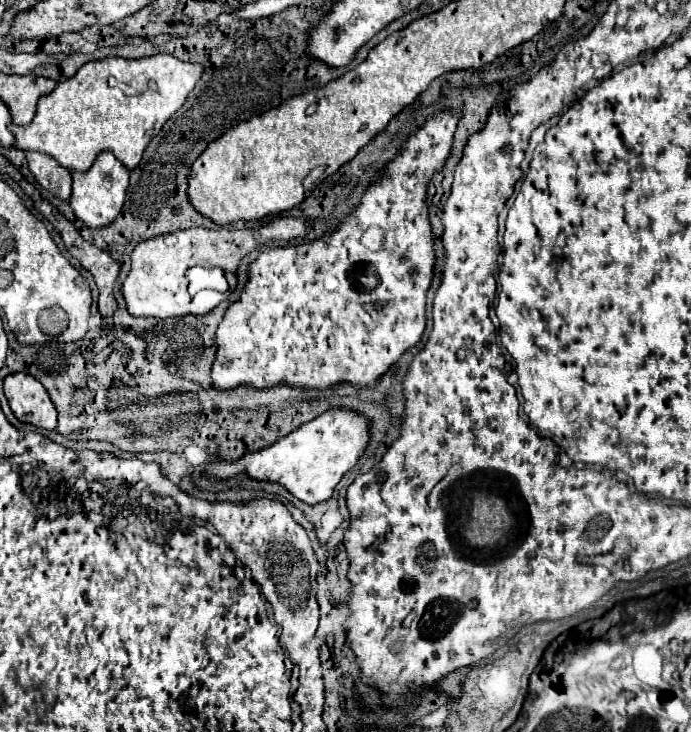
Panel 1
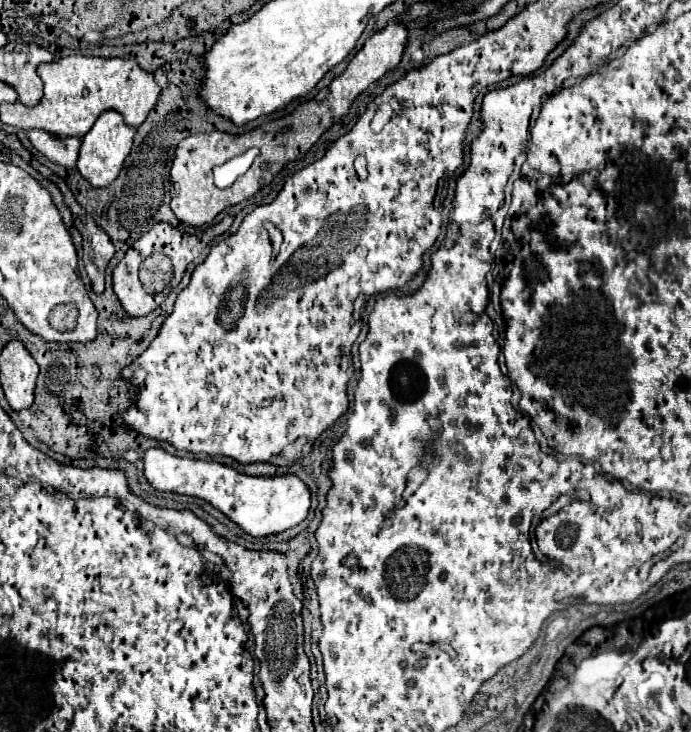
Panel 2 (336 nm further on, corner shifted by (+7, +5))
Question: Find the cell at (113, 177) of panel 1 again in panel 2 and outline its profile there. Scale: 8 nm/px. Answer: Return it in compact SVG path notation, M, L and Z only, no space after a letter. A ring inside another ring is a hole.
M104 111L98 117L98 121L94 123L94 127L88 131L88 135L82 137L80 157L78 157L78 171L94 189L108 187L118 177L118 173L120 173L122 165L124 165L124 159L130 153L134 133L136 133L136 129L128 127L120 113Z

